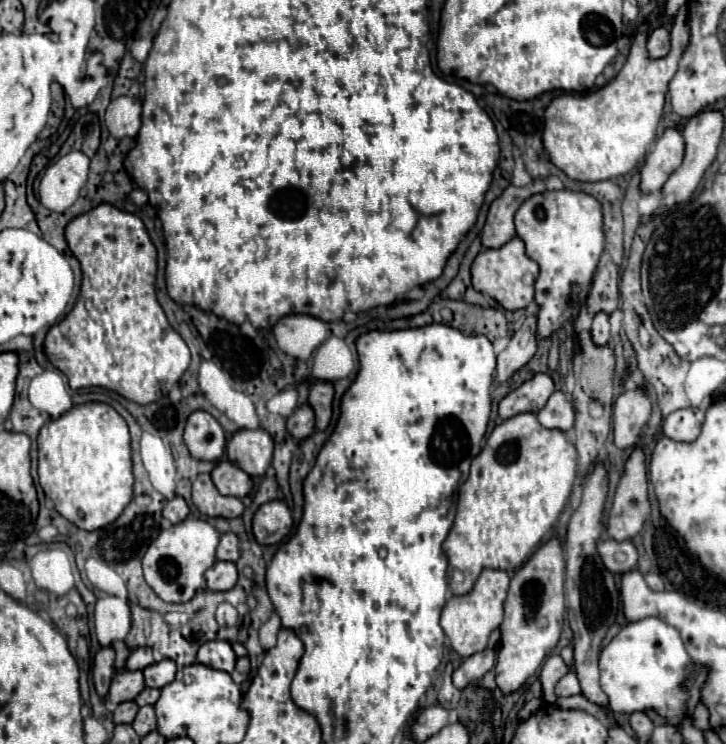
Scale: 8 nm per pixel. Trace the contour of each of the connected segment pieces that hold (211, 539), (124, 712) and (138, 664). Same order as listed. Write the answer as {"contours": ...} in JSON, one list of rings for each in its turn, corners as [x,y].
{"contours":[[[[185,519],[169,529],[163,529],[161,535],[149,545],[143,557],[145,581],[153,591],[167,603],[187,603],[193,595],[203,589],[205,571],[217,561],[215,549],[219,545],[221,533],[203,519]]],[[[125,701],[125,703],[117,705],[117,709],[113,713],[113,719],[115,719],[117,725],[119,723],[133,723],[137,711],[139,711],[139,705],[135,701]]],[[[139,647],[139,649],[133,649],[131,651],[131,655],[127,659],[127,669],[129,671],[137,671],[137,669],[149,667],[151,663],[155,663],[153,653],[151,653],[151,647]]]]}

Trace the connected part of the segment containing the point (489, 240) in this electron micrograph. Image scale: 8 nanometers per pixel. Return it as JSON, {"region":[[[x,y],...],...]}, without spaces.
{"region":[[[535,179],[525,187],[515,187],[509,185],[501,197],[497,197],[487,213],[487,221],[481,233],[481,241],[485,247],[501,247],[507,241],[511,241],[517,233],[515,233],[515,225],[513,225],[513,215],[515,211],[521,207],[521,203],[537,193],[545,191],[545,179]]]}

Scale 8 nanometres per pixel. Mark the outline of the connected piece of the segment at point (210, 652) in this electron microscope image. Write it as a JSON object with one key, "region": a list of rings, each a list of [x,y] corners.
{"region":[[[209,641],[197,653],[197,661],[203,663],[203,665],[207,665],[207,667],[213,667],[213,669],[233,673],[237,655],[231,649],[231,643],[229,641]]]}

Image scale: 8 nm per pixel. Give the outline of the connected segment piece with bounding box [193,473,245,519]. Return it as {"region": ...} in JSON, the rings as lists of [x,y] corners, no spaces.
{"region":[[[201,473],[193,483],[193,503],[209,517],[239,517],[243,513],[243,503],[237,497],[227,497],[217,491],[209,473]]]}

